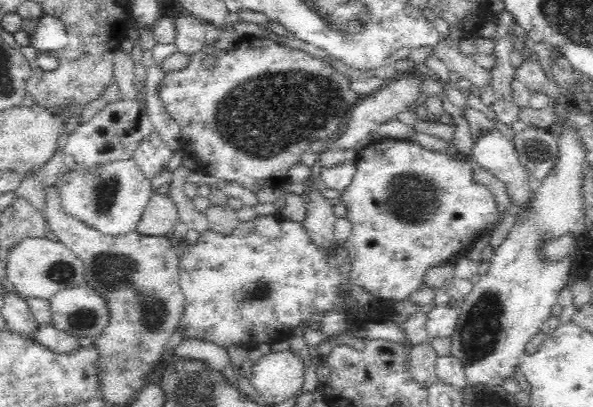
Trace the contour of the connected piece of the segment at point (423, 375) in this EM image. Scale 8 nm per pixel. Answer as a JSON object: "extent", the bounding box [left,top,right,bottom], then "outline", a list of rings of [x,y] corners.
{"extent":[408,337,438,387],"outline":[[[428,337],[425,341],[408,345],[410,360],[408,366],[411,375],[421,384],[429,387],[438,382],[435,376],[435,361],[438,357],[433,350],[431,341],[433,338]]]}

